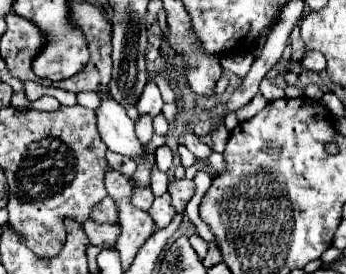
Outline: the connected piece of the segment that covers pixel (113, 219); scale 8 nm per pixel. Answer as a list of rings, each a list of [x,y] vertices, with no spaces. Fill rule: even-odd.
[[[106,197],[94,207],[94,211],[90,215],[96,223],[114,223],[116,225],[118,223],[118,205],[110,197]]]

